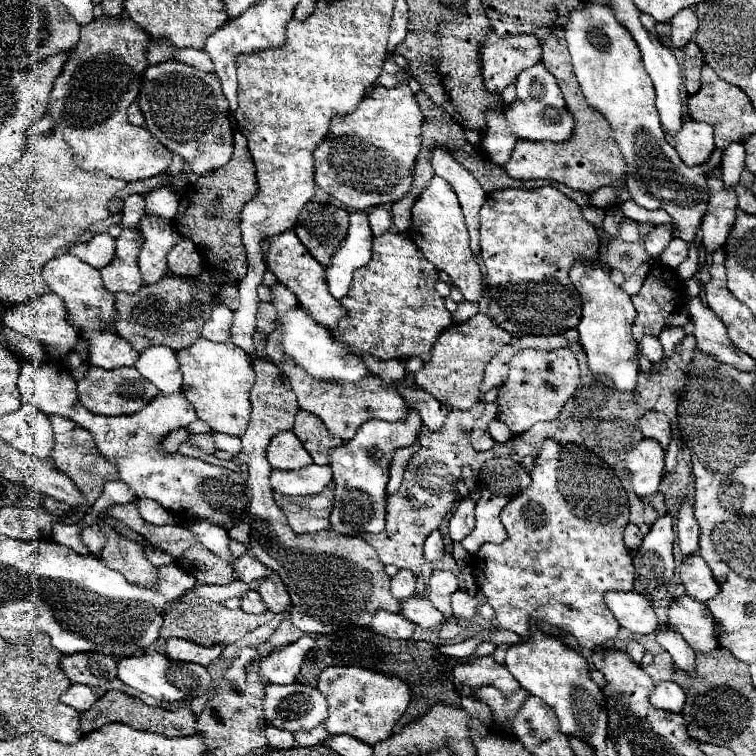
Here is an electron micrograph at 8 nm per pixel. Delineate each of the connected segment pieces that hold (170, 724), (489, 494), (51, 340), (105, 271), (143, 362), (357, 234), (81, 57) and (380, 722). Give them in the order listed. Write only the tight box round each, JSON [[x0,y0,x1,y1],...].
[[80,690,196,738],[460,458,532,554],[4,292,78,354],[100,228,142,292],[134,346,182,396],[324,212,374,300],[48,16,172,182],[318,666,410,746]]

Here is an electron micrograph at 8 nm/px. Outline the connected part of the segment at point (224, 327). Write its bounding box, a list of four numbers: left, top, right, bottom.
[202,302,234,342]

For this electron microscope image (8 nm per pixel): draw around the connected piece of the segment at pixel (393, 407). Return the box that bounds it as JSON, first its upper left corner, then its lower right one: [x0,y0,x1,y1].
[264,330,410,442]

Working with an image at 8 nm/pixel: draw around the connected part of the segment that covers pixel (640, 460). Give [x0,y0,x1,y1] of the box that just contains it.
[626,438,664,498]

